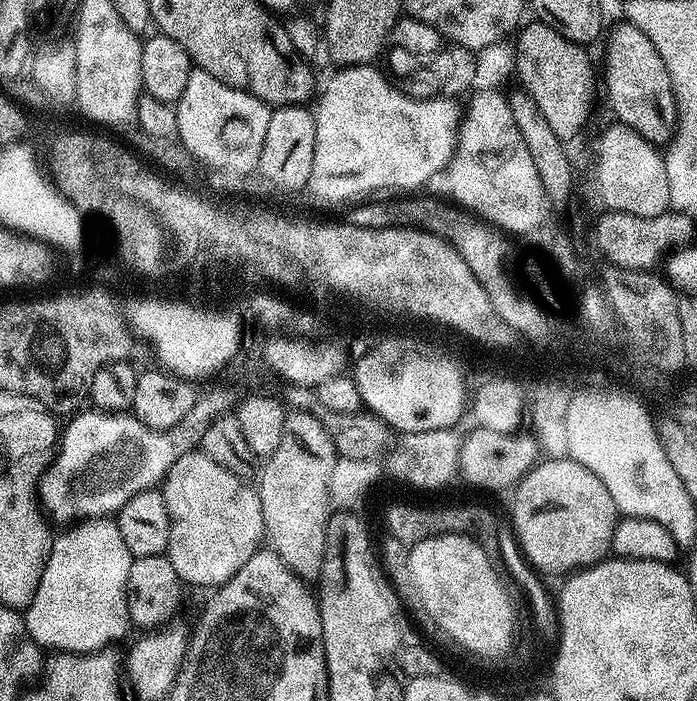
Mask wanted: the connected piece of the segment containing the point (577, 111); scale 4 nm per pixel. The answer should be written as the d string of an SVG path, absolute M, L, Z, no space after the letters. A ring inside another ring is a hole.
M525 23L514 40L515 75L520 76L524 83L521 84L523 91L538 102L538 110L542 110L550 130L554 130L560 140L571 142L587 126L592 116L596 88L598 92L598 68L592 65L588 57L589 49L585 45L576 44L550 26L531 23Z

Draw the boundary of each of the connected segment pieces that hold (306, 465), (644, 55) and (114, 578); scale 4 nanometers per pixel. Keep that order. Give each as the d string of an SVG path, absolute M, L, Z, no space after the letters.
M292 410L284 417L282 442L278 442L278 450L274 450L274 454L263 461L258 472L260 484L257 492L262 502L265 537L282 560L308 582L319 577L321 566L324 565L325 536L322 522L326 514L326 484L334 474L337 459L334 442L322 422L318 422L314 414Z
M621 22L610 32L607 33L608 45L604 48L602 88L608 91L608 104L616 115L613 117L642 134L642 138L651 144L667 145L676 133L676 99L662 54L658 54L654 42L650 42L638 26Z
M93 517L71 525L53 539L51 554L47 558L38 590L23 611L27 633L36 644L50 650L79 652L101 651L110 642L120 639L131 627L128 606L127 579L133 556L122 539L117 524L109 517Z

